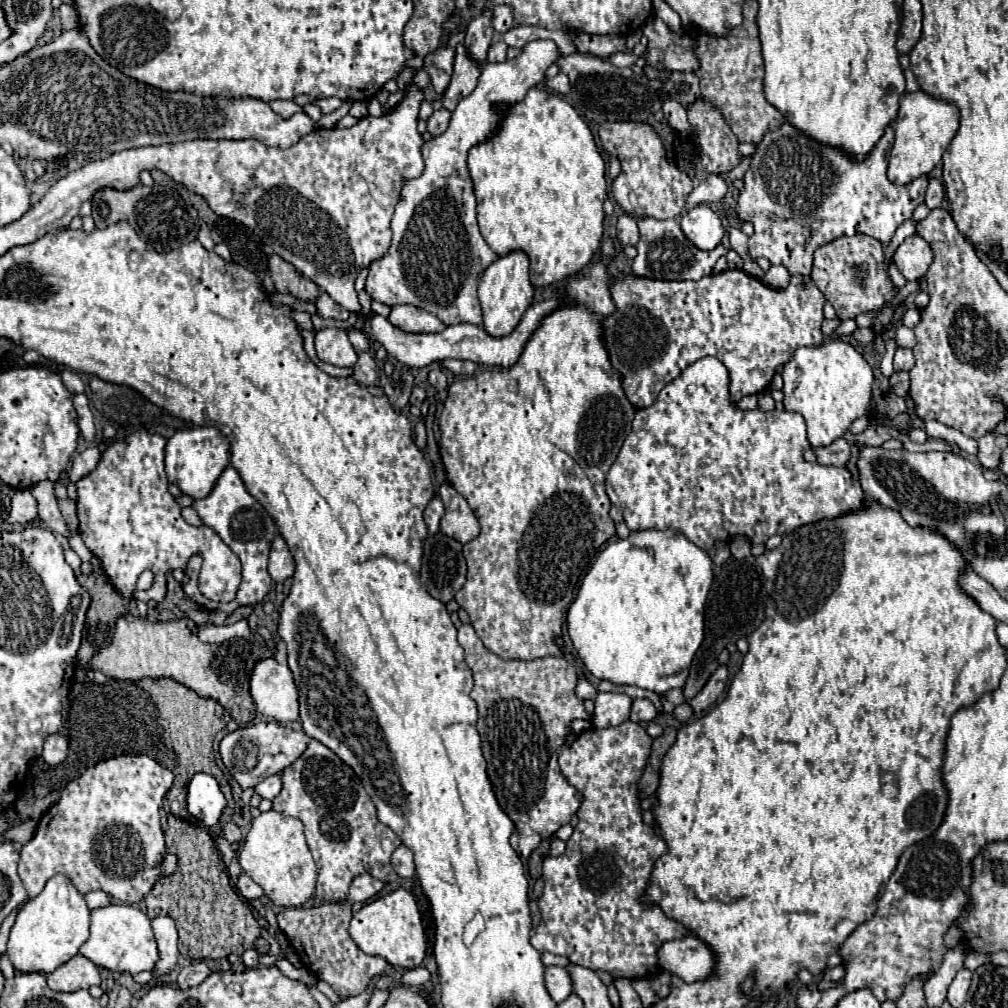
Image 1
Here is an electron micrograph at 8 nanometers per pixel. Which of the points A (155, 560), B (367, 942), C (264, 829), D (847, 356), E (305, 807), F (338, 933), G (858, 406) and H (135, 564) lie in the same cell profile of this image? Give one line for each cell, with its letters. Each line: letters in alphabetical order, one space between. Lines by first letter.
A H
B
C
D G
E
F

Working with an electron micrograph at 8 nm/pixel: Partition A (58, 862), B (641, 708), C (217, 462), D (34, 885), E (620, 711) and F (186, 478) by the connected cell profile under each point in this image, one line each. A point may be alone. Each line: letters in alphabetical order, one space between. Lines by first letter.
A D
B
C F
E

